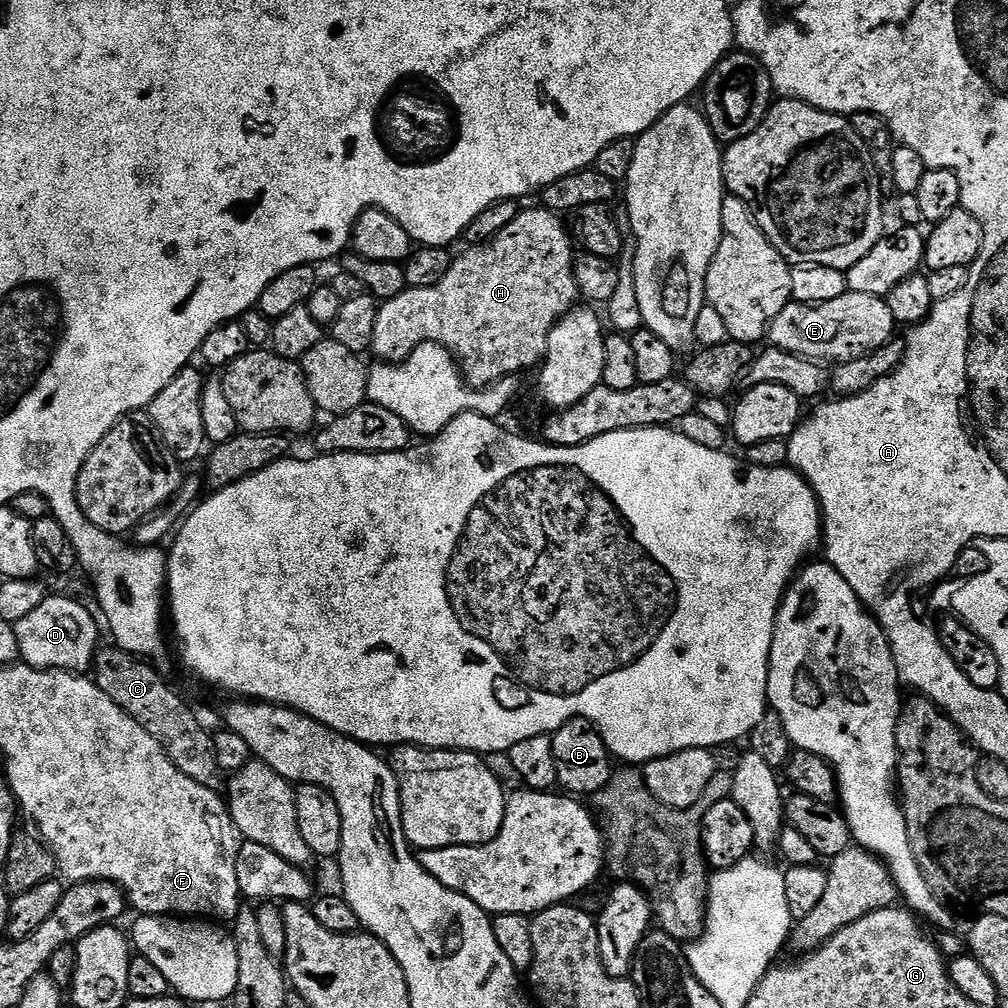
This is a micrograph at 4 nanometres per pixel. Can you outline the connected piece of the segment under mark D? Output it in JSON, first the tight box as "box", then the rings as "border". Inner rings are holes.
{"box":[15,594,101,674],"border":[[[48,594],[37,609],[31,610],[21,621],[15,625],[16,641],[20,647],[18,656],[23,663],[29,664],[31,668],[41,670],[55,670],[57,672],[75,672],[84,674],[93,667],[93,660],[98,649],[101,647],[100,628],[92,617],[88,608],[83,608],[76,600],[68,596],[54,596]]]}

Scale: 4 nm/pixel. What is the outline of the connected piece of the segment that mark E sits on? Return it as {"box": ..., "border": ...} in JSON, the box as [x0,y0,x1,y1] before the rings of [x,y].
{"box":[766,291,897,366],"border":[[[848,291],[842,294],[842,298],[834,298],[831,302],[788,303],[782,314],[778,314],[778,318],[774,318],[768,327],[766,340],[778,350],[835,366],[876,352],[878,346],[886,346],[886,342],[894,339],[897,332],[894,314],[890,314],[890,306],[885,297]]]}

